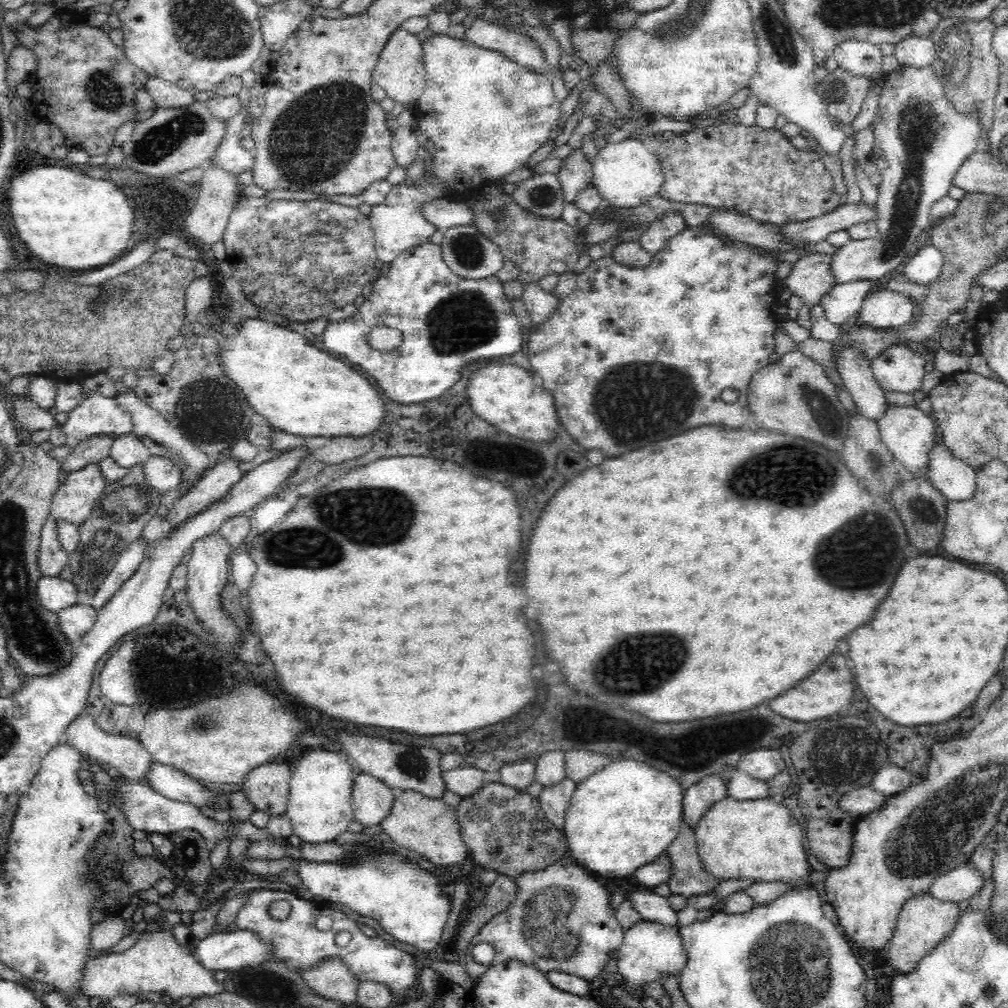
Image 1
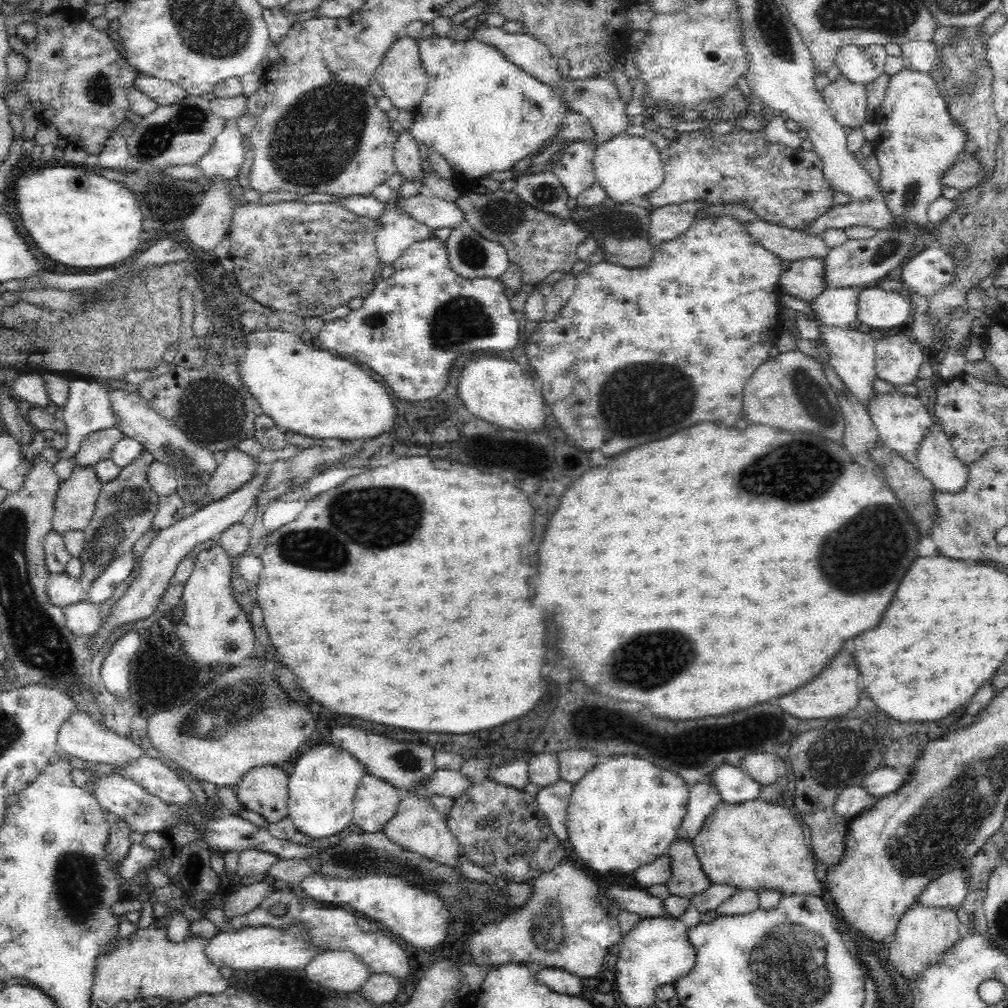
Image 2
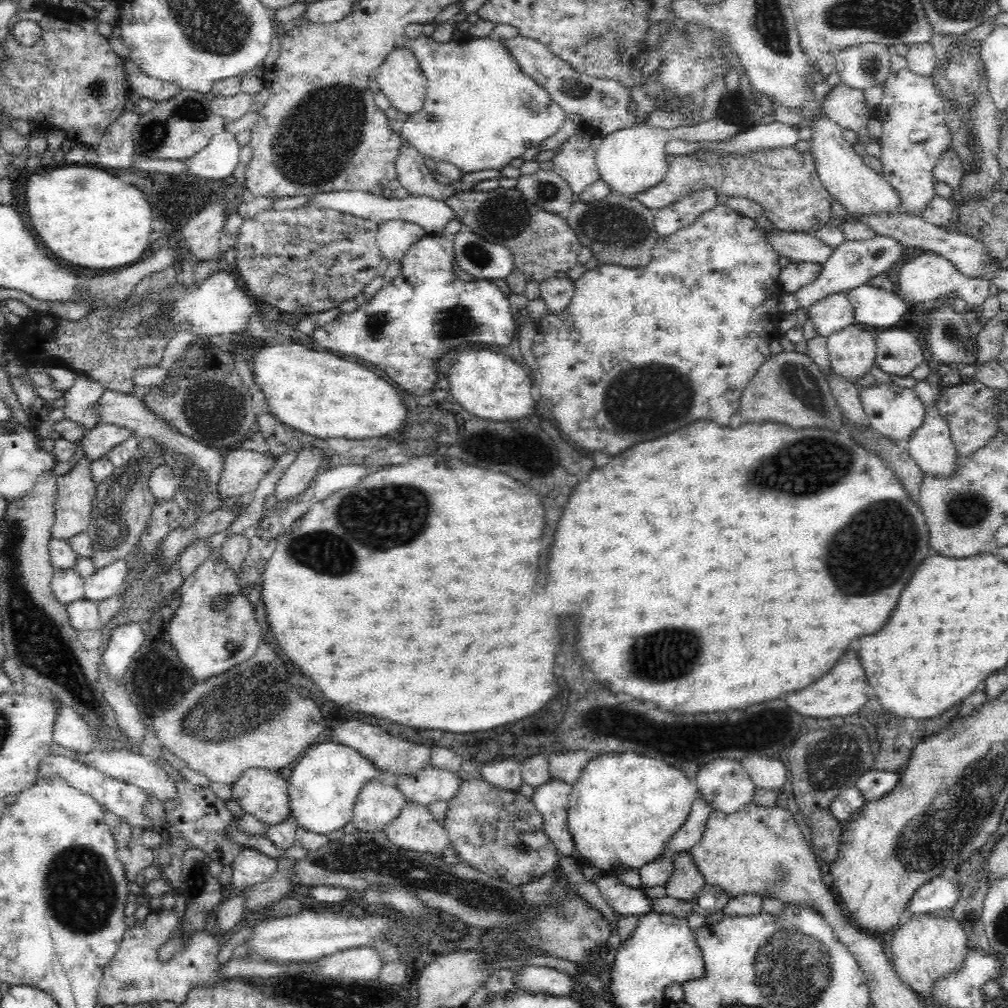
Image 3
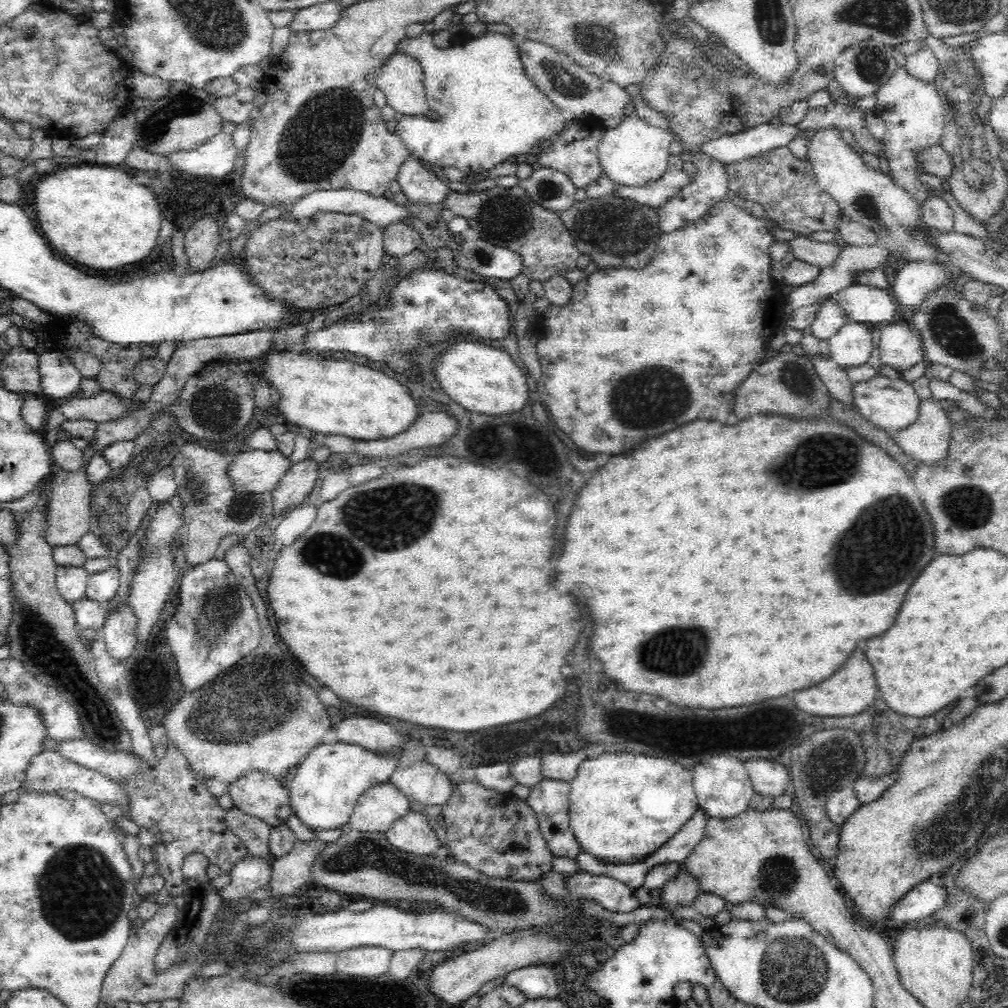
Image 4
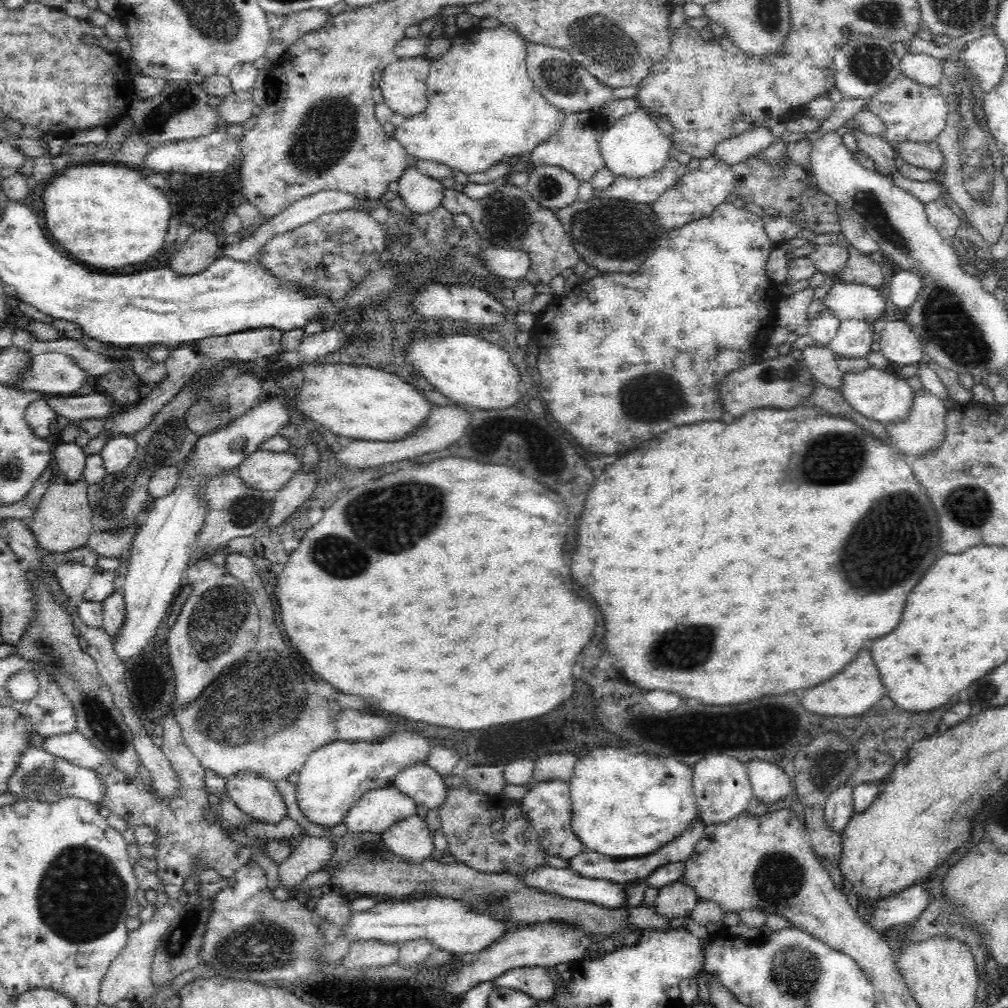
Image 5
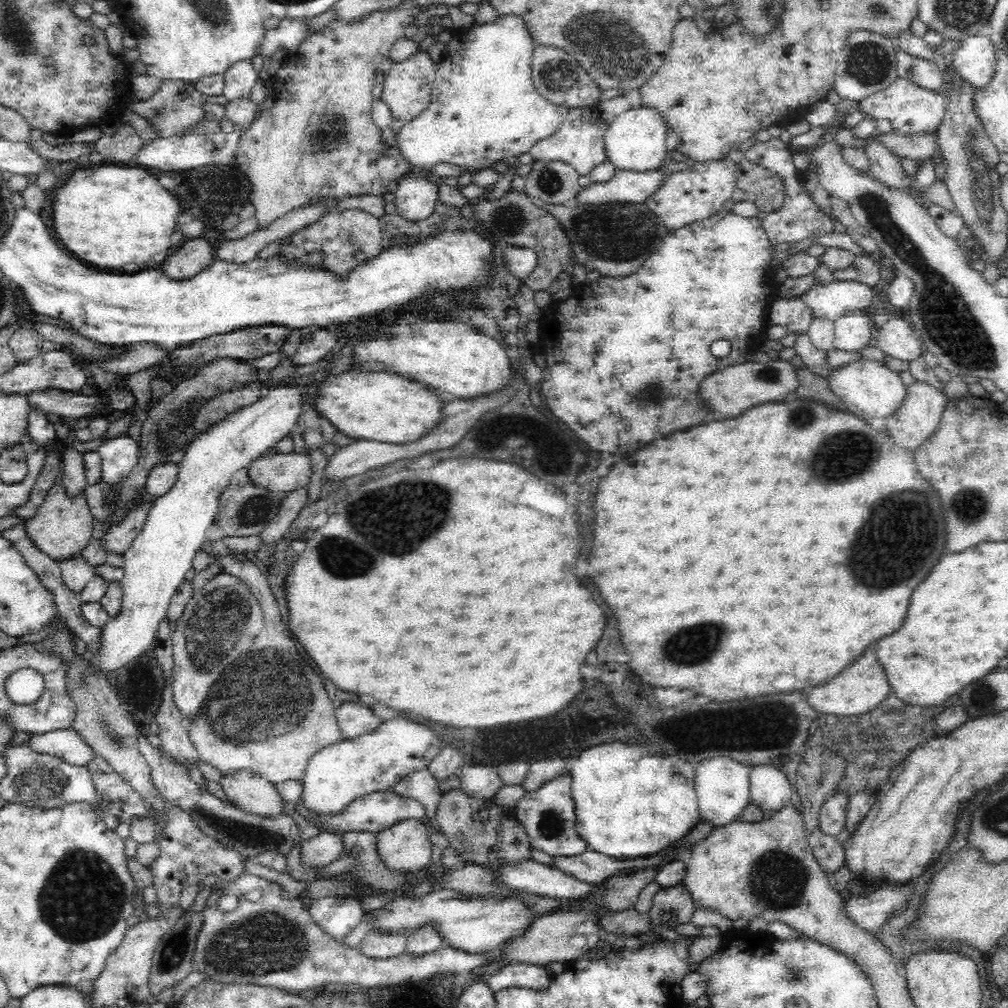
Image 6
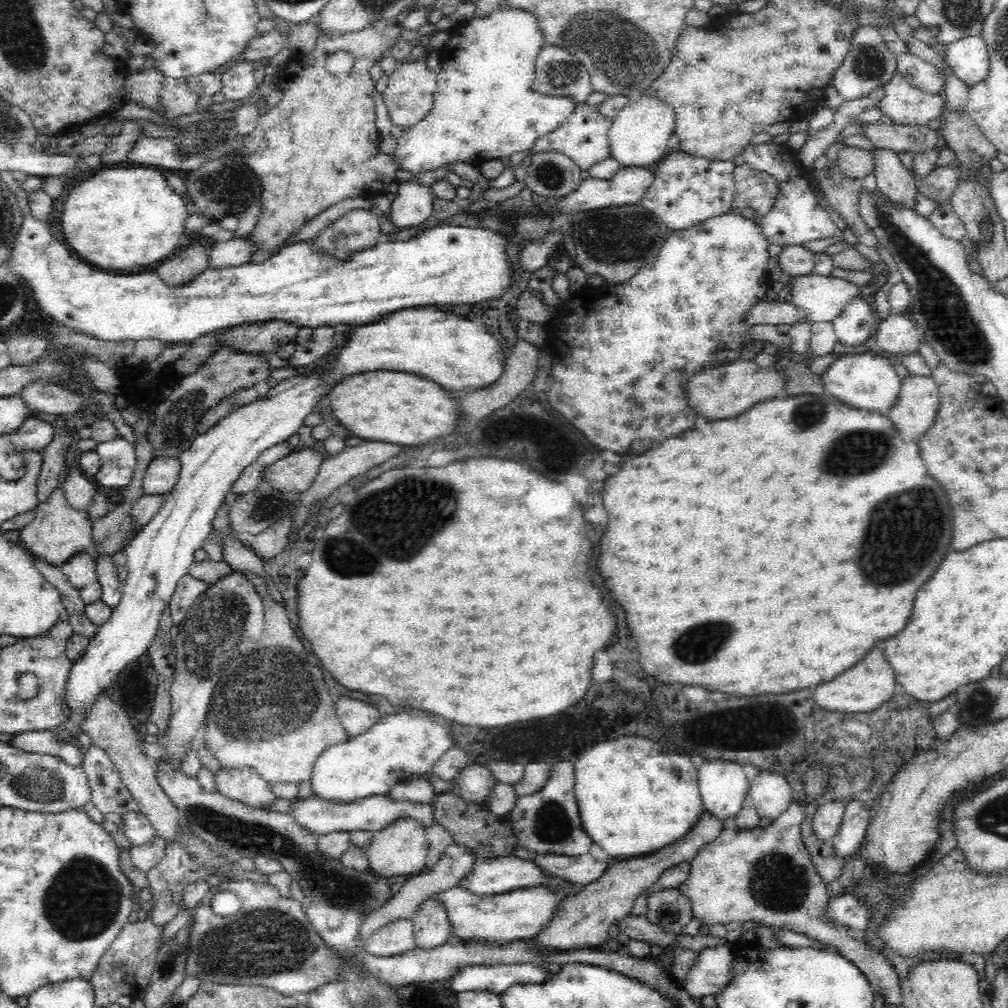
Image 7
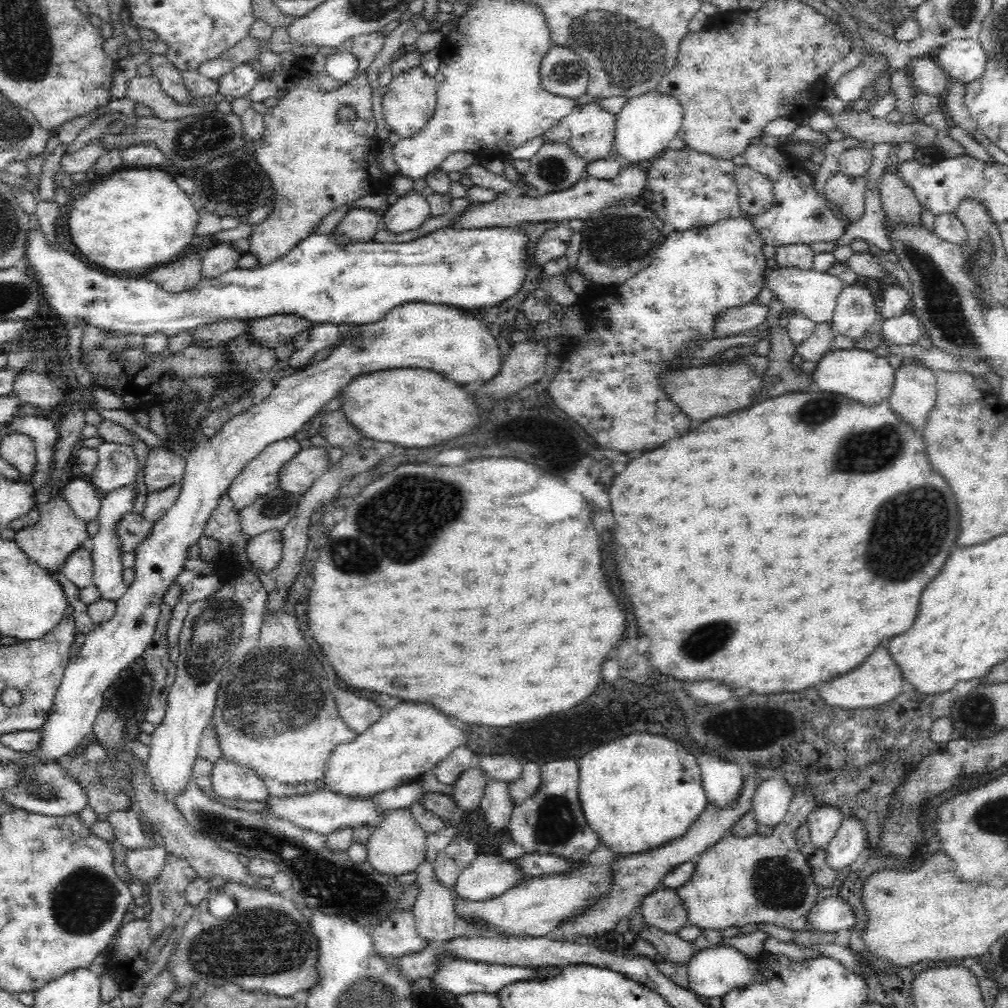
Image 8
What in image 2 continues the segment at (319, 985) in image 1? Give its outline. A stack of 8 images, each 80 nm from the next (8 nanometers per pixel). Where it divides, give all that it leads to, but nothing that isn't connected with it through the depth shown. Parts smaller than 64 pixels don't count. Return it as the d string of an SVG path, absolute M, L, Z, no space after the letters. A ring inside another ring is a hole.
M326 950L315 956L303 972L322 988L346 994L354 993L372 976L369 966L348 950Z

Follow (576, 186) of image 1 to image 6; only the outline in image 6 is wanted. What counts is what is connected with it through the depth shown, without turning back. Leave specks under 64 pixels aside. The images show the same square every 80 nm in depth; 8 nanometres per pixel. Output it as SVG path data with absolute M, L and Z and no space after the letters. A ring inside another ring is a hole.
M582 106L569 110L561 127L552 136L542 138L529 150L534 160L563 160L576 169L578 174L589 174L597 164L606 160L604 135L609 128L596 106Z

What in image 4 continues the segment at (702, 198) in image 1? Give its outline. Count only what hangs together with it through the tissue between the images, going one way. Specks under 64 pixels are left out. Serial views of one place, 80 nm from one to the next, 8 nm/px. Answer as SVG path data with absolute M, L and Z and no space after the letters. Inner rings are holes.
M781 146L740 162L727 164L725 172L729 178L729 190L744 200L761 204L766 217L775 220L777 226L805 236L820 231L834 233L838 230L842 213L838 203L820 188L809 159L798 160L788 147ZM670 155L664 174L655 181L649 182L644 186L616 185L614 194L618 197L650 206L653 209L662 206L668 198L678 193L680 189L694 180L694 174L686 175L682 171L682 160L679 155Z

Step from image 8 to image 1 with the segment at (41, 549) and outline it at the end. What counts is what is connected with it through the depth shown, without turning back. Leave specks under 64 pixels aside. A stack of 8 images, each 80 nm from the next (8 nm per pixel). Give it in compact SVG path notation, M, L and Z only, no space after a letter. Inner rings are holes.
M88 463L82 470L70 472L52 499L51 516L54 523L70 522L80 528L93 513L106 484L96 463Z

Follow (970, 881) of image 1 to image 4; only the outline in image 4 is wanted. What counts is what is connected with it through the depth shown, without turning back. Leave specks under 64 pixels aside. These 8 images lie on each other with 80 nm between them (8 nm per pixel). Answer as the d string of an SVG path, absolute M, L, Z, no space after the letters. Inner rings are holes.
M929 879L922 881L895 902L890 921L894 920L898 924L914 923L940 911L946 904L946 898L946 890L940 884Z

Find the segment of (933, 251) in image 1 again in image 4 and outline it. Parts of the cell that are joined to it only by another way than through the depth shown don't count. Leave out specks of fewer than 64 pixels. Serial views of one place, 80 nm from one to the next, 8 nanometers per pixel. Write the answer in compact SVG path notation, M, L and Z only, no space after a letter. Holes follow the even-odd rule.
M924 261L906 263L895 274L890 293L900 305L918 307L936 286L948 282L948 269Z

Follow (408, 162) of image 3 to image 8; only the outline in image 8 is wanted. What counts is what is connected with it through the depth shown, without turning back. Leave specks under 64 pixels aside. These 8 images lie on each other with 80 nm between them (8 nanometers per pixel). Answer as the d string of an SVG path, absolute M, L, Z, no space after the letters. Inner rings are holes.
M414 191L386 206L384 214L380 217L379 226L394 234L404 234L408 230L420 228L429 217L430 209L426 196L418 195Z

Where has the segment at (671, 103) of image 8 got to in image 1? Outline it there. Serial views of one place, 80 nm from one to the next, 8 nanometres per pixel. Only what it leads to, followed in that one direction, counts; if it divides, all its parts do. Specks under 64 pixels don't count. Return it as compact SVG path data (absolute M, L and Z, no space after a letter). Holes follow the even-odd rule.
M629 137L618 142L608 142L599 148L592 161L593 185L602 198L615 208L636 208L660 190L664 175L659 158L649 142Z

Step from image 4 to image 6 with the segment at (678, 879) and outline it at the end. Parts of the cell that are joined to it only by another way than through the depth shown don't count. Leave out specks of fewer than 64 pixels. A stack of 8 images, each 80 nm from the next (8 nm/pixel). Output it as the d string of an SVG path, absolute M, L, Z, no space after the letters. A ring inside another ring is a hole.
M663 887L652 898L647 917L652 925L662 928L690 924L695 912L690 893L684 887Z

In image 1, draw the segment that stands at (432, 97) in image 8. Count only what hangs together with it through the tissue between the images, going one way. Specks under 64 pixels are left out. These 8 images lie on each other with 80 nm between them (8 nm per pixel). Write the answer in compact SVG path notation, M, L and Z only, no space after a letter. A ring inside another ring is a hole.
M401 27L396 29L389 36L373 70L373 83L383 88L387 97L395 103L411 108L412 104L416 105L419 102L426 86L427 76L423 54L422 43L418 41L416 35L412 35Z

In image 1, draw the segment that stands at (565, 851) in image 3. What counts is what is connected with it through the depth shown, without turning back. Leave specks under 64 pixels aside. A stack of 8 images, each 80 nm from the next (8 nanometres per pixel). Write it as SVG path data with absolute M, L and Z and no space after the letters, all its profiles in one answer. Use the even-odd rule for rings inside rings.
M565 778L552 787L544 787L538 796L542 811L560 832L564 832L565 815L576 786L572 780Z

